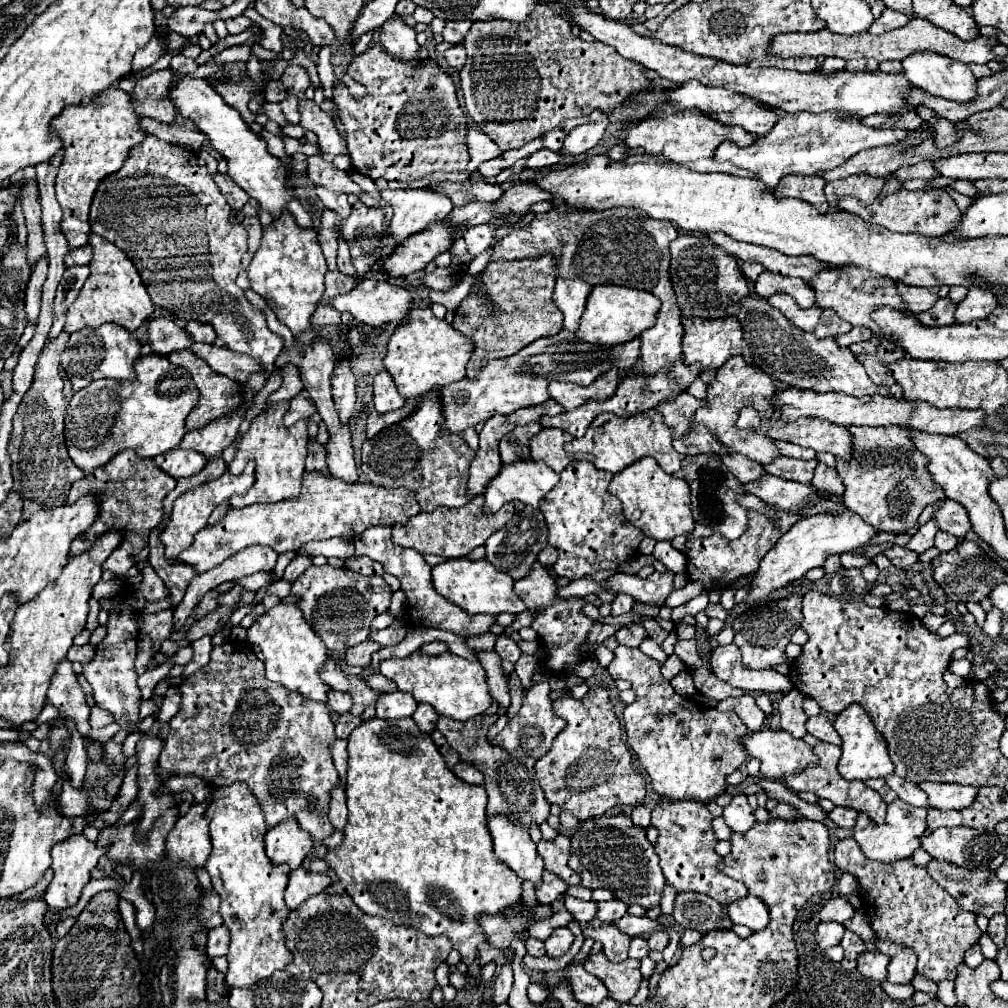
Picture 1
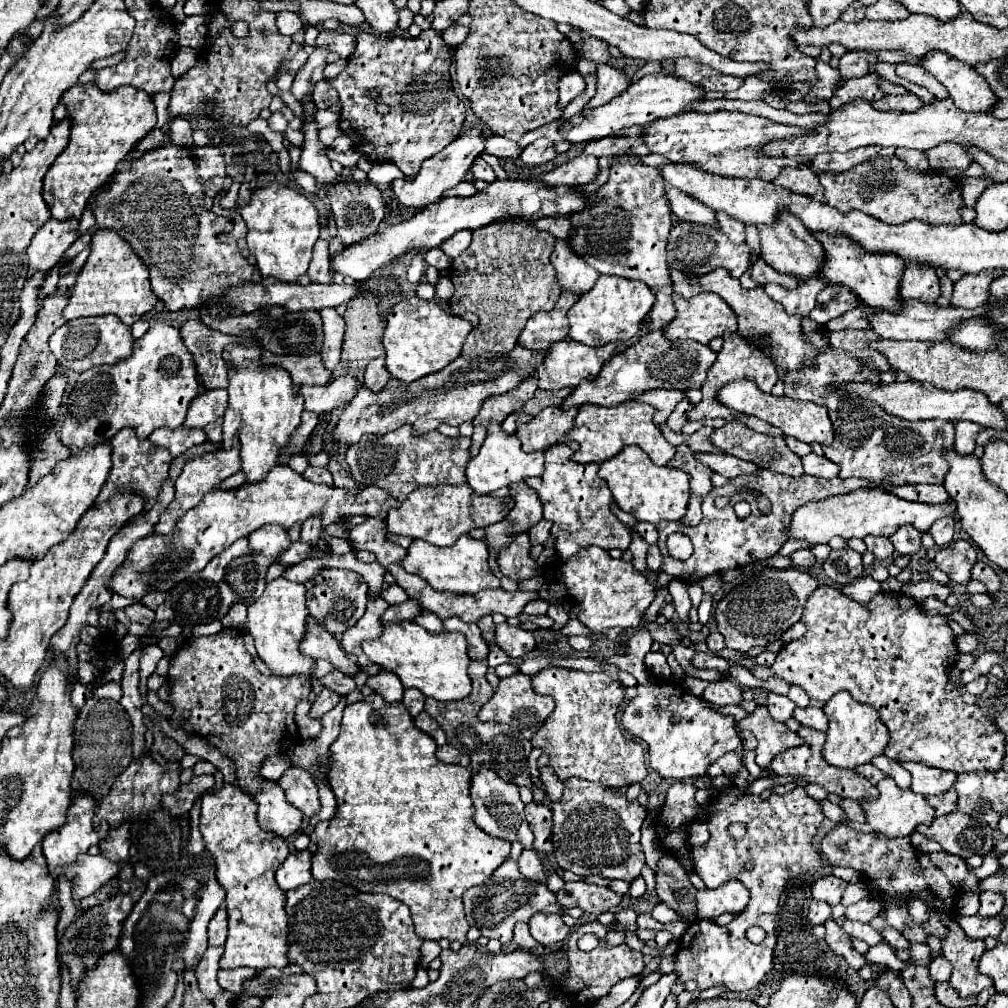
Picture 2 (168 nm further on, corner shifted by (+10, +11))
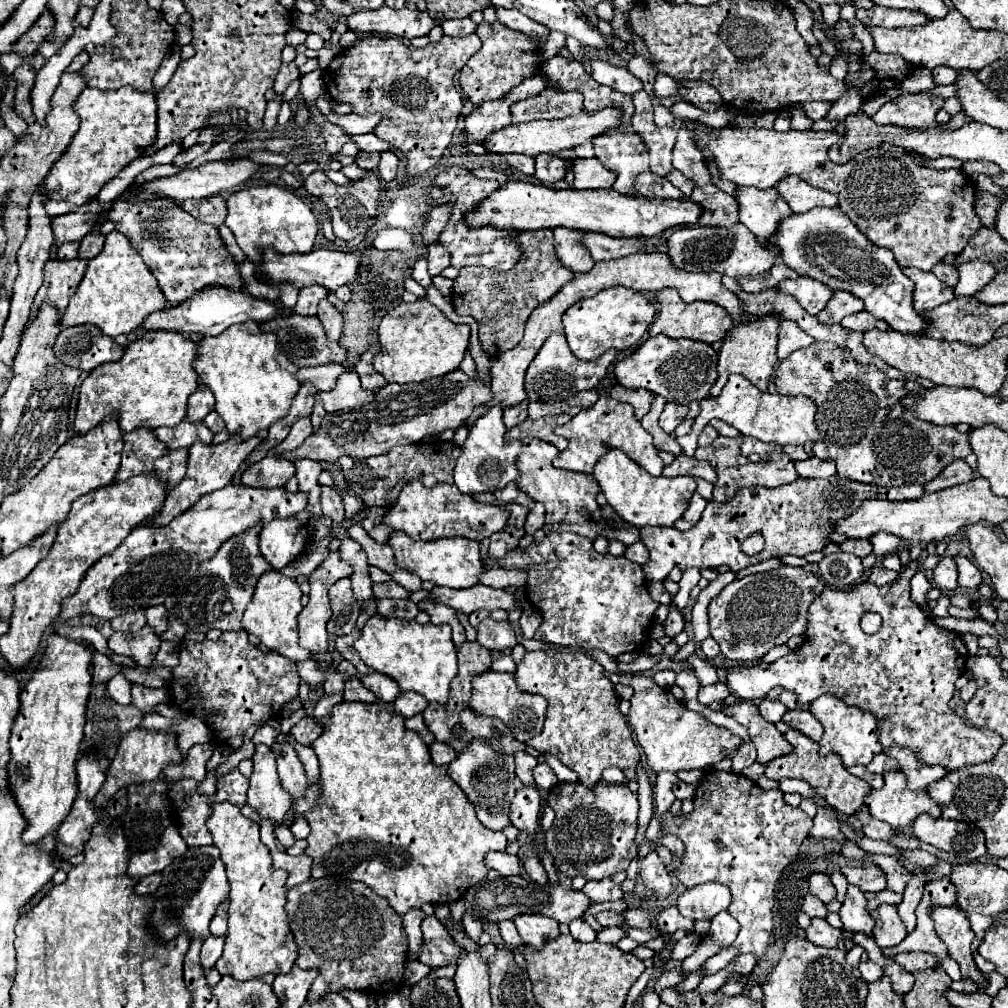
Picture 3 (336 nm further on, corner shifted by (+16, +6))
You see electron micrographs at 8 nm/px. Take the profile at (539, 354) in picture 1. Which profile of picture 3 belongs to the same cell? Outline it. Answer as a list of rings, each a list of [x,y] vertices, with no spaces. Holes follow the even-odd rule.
[[[456,369],[456,371],[452,371],[452,373],[448,373],[448,375],[444,375],[444,377],[434,377],[432,381],[422,381],[422,383],[408,383],[408,385],[398,385],[398,383],[388,383],[384,389],[380,389],[376,395],[374,395],[374,401],[370,401],[368,405],[362,405],[360,409],[348,409],[348,411],[340,411],[340,413],[328,413],[326,417],[324,417],[324,421],[322,421],[322,425],[320,425],[320,429],[318,429],[318,433],[316,435],[310,435],[298,449],[294,449],[294,451],[288,451],[288,453],[284,453],[282,457],[286,457],[286,459],[290,459],[290,461],[296,461],[296,459],[314,459],[314,461],[336,461],[338,457],[342,457],[342,455],[350,455],[350,457],[358,457],[358,459],[362,459],[362,457],[370,457],[370,455],[386,455],[386,453],[390,453],[392,451],[392,447],[396,447],[396,445],[412,445],[412,443],[420,443],[424,437],[428,437],[428,435],[436,435],[436,433],[442,433],[442,431],[446,431],[446,429],[458,429],[460,425],[464,425],[464,421],[468,419],[468,415],[472,413],[472,409],[476,407],[476,405],[484,405],[484,403],[488,403],[492,399],[492,391],[490,391],[490,383],[484,383],[480,377],[478,377],[478,371],[476,371],[476,375],[470,379],[462,369]]]

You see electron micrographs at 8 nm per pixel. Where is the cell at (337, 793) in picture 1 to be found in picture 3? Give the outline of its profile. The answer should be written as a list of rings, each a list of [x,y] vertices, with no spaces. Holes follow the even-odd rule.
[[[328,669],[328,671],[326,671],[324,693],[326,693],[326,695],[336,695],[336,693],[342,693],[342,689],[344,689],[344,681],[342,681],[340,673],[334,671],[334,669]]]

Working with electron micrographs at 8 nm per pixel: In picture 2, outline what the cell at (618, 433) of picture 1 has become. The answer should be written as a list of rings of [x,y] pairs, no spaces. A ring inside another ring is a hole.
[[[628,400],[628,402],[622,402],[612,408],[604,408],[604,406],[596,406],[596,404],[580,406],[580,410],[574,418],[574,428],[568,432],[570,438],[580,444],[578,452],[572,454],[572,460],[580,462],[580,464],[588,464],[588,462],[600,464],[608,458],[616,456],[624,446],[636,444],[650,456],[650,460],[656,466],[666,466],[666,462],[674,456],[676,448],[670,446],[664,436],[660,436],[660,428],[652,422],[652,416],[654,416],[654,408],[650,404],[642,404],[636,400]]]

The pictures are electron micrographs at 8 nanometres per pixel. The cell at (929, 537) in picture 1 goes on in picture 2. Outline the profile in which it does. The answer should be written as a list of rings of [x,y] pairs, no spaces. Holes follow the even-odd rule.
[[[902,526],[898,532],[894,532],[890,536],[890,542],[892,542],[896,554],[900,554],[900,556],[912,556],[922,546],[920,538],[922,538],[920,532],[914,532],[914,528],[910,528],[910,526]]]

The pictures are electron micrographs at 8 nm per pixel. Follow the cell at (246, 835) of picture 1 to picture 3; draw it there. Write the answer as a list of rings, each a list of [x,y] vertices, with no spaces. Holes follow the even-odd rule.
[[[224,801],[212,805],[206,827],[212,833],[214,845],[220,849],[230,883],[228,933],[224,953],[216,963],[218,973],[240,981],[262,977],[266,973],[288,973],[296,961],[296,943],[284,911],[284,883],[288,875],[274,869],[270,849],[260,841],[260,825],[244,817],[236,805]]]

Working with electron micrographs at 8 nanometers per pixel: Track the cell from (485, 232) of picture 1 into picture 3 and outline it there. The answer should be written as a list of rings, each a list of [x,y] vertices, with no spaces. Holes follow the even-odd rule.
[[[440,241],[430,243],[428,245],[428,271],[430,275],[440,275],[440,271],[444,267],[450,265],[450,257],[448,257],[448,249],[444,249],[444,245],[440,245]]]

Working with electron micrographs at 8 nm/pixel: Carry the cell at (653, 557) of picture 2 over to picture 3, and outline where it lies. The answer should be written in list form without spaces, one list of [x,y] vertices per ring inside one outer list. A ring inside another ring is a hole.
[[[638,541],[636,545],[632,545],[632,547],[628,547],[628,549],[626,549],[624,557],[626,557],[628,561],[638,563],[638,565],[646,565],[646,563],[648,563],[648,549],[646,549],[646,545],[644,545],[644,543],[640,543],[640,541]]]

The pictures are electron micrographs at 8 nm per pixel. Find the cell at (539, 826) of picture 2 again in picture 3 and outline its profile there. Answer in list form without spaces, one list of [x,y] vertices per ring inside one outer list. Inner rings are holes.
[[[524,785],[512,801],[510,809],[510,821],[512,825],[528,835],[536,835],[540,831],[540,819],[542,819],[542,799],[536,787]]]

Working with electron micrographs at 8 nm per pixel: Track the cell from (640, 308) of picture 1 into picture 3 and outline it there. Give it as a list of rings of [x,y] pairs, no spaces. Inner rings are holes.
[[[610,287],[598,293],[596,297],[574,303],[562,317],[564,333],[570,345],[570,351],[578,359],[592,361],[606,353],[608,349],[628,349],[636,345],[652,325],[656,317],[656,307],[642,293],[624,287]]]

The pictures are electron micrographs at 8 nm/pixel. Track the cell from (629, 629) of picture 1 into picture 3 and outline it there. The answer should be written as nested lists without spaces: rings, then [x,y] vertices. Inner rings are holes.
[[[672,607],[672,615],[664,621],[664,633],[666,633],[670,639],[674,639],[682,629],[684,629],[682,613],[680,613],[680,611],[676,611],[676,609]]]

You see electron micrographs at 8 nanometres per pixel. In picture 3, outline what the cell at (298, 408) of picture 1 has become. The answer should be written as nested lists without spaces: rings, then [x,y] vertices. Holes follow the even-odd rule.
[[[354,371],[342,373],[340,381],[336,383],[336,389],[332,389],[328,393],[320,393],[318,391],[314,395],[314,401],[322,403],[328,413],[336,413],[336,411],[360,407],[360,405],[366,405],[372,399],[374,399],[374,393],[366,391],[360,385],[360,379],[358,379],[358,375]]]

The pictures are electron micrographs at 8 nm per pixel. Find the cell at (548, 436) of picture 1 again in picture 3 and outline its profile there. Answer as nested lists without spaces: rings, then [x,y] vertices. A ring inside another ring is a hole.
[[[566,413],[542,417],[542,419],[536,419],[536,421],[526,419],[524,423],[512,427],[510,431],[506,431],[506,437],[508,437],[508,441],[512,441],[512,439],[522,441],[522,439],[532,437],[532,439],[542,439],[542,441],[552,441],[552,443],[556,443],[554,427],[564,425],[564,423],[568,423],[568,421],[570,421],[570,415],[566,415]]]

